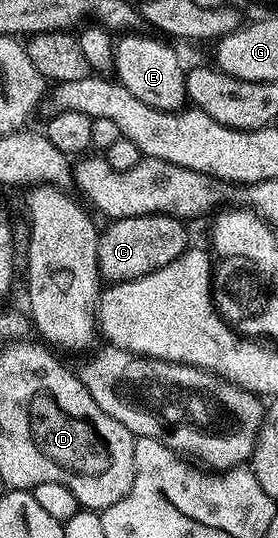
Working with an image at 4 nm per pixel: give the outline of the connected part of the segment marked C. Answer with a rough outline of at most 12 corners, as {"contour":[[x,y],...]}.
{"contour":[[146,214],[99,232],[104,283],[165,268],[189,249],[184,219]]}

